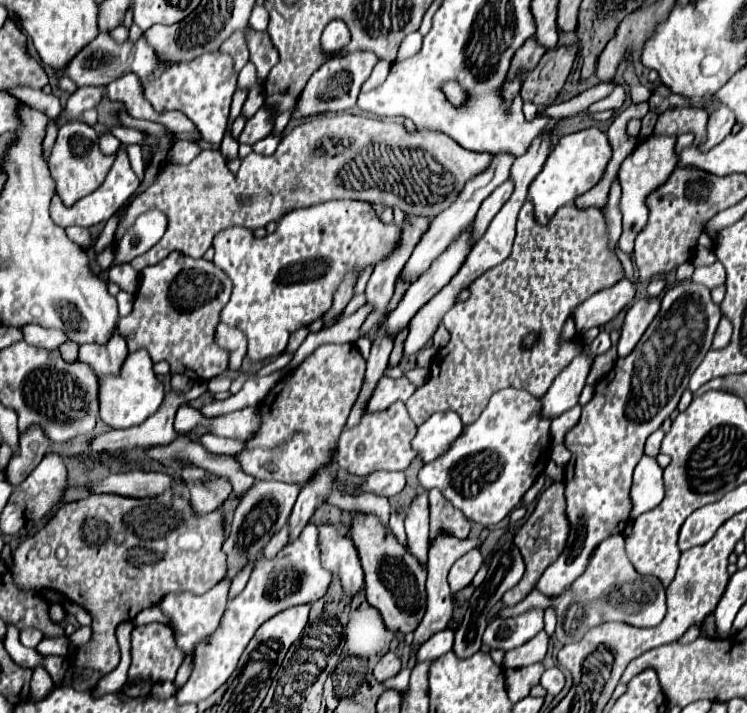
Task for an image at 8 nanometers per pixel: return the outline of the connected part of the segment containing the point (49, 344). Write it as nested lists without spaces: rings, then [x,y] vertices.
[[[25,325],[21,331],[23,331],[25,341],[29,345],[43,347],[43,349],[59,349],[63,343],[69,341],[65,333],[59,333],[59,329],[45,329],[45,327],[39,327],[39,325]]]

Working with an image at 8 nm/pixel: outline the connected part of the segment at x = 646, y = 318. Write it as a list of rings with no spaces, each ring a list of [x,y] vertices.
[[[637,299],[623,321],[621,327],[621,337],[619,337],[619,357],[627,357],[633,347],[637,345],[637,341],[641,339],[641,335],[645,333],[645,329],[649,327],[649,323],[655,319],[657,311],[659,311],[659,299]]]

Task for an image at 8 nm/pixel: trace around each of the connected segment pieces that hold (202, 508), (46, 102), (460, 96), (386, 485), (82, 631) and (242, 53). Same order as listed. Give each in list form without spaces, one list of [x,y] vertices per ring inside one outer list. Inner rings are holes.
[[[185,467],[181,471],[181,479],[187,485],[191,493],[191,505],[199,515],[219,509],[231,495],[231,483],[227,477],[207,473],[199,467]]]
[[[28,87],[9,89],[8,93],[17,97],[22,102],[42,111],[50,119],[59,117],[62,112],[59,99],[54,94],[45,94],[42,90]]]
[[[447,81],[445,85],[443,85],[443,93],[445,93],[445,97],[453,103],[453,105],[463,105],[463,101],[467,101],[467,91],[459,85],[459,83],[455,83],[455,81]]]
[[[377,471],[367,477],[363,485],[363,493],[377,493],[385,497],[393,497],[401,493],[405,487],[405,473],[389,473],[389,471]]]
[[[80,626],[70,637],[69,640],[74,646],[85,645],[91,639],[92,631],[90,626]]]
[[[233,33],[227,41],[223,41],[221,51],[231,55],[235,61],[235,71],[241,71],[241,67],[249,61],[249,49],[243,33]]]

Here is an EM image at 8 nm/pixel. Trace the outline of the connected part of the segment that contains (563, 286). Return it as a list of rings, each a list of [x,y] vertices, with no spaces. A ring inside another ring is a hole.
[[[525,203],[521,217],[517,219],[513,253],[501,265],[475,279],[469,285],[471,297],[463,303],[455,303],[443,317],[443,325],[451,333],[451,341],[437,351],[431,365],[431,379],[421,385],[407,401],[407,409],[415,425],[421,425],[437,411],[455,411],[467,427],[487,407],[489,397],[505,387],[525,389],[541,399],[555,377],[573,361],[573,357],[581,353],[581,347],[577,347],[575,341],[559,345],[559,333],[567,321],[567,315],[571,315],[571,311],[581,301],[589,299],[593,293],[605,287],[615,285],[623,277],[623,265],[609,249],[606,222],[598,209],[586,209],[579,213],[574,205],[566,205],[559,208],[547,225],[539,225],[533,219],[533,205]],[[533,331],[539,333],[539,341],[531,351],[525,351],[521,341]]]

